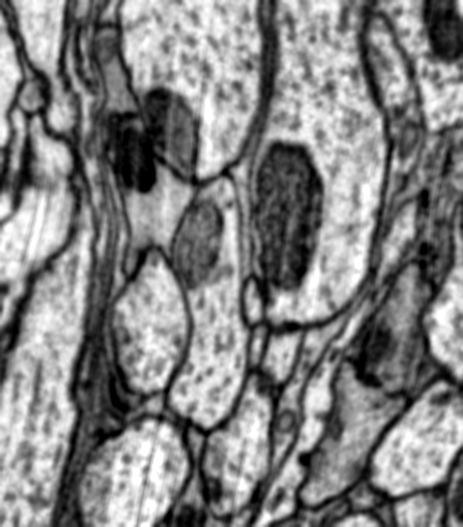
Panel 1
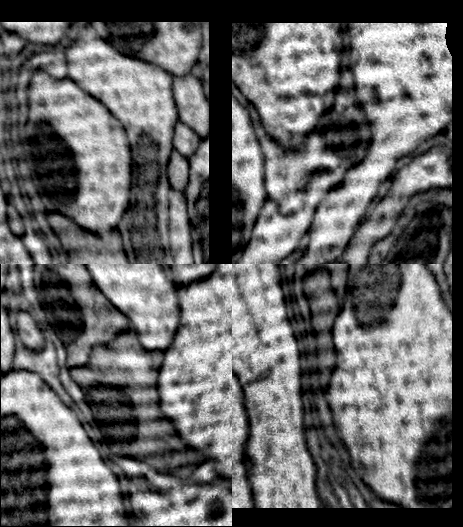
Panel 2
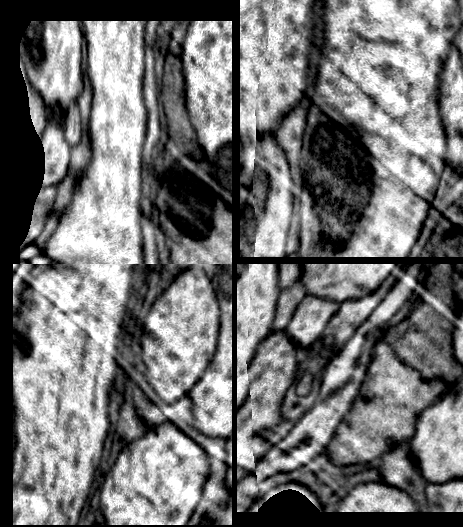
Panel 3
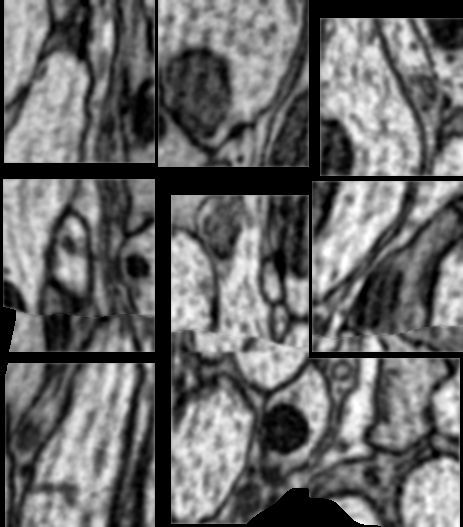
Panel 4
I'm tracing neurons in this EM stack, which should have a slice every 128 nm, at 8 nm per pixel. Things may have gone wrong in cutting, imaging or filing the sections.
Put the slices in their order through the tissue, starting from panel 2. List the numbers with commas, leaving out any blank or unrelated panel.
2, 4, 1, 3

